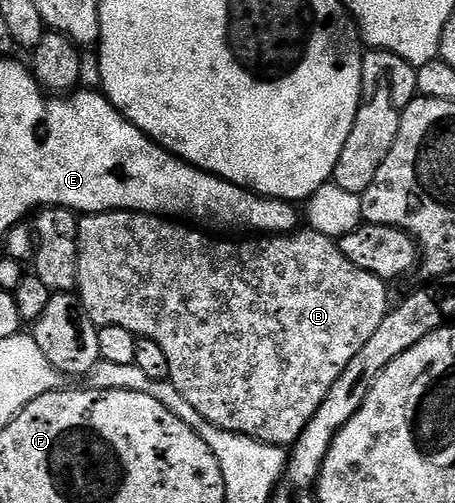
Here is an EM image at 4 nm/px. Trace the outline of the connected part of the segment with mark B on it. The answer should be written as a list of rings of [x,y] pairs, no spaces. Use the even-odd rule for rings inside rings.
[[[113,210],[106,214],[89,214],[81,221],[82,251],[80,256],[80,281],[78,297],[87,306],[97,323],[117,326],[134,332],[141,339],[154,340],[172,361],[175,385],[215,426],[235,434],[257,438],[271,446],[291,448],[304,435],[304,430],[322,404],[330,396],[348,365],[355,360],[366,342],[378,332],[382,320],[390,309],[388,302],[389,283],[376,274],[360,270],[346,256],[342,256],[337,239],[328,238],[311,228],[297,228],[291,234],[252,236],[249,242],[223,242],[223,237],[213,236],[200,228],[169,220],[159,214],[142,214],[131,210]]]

